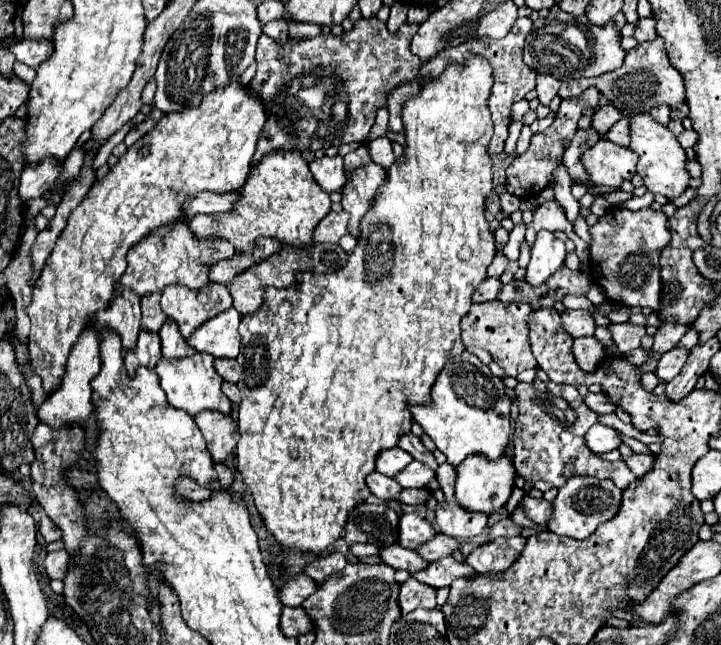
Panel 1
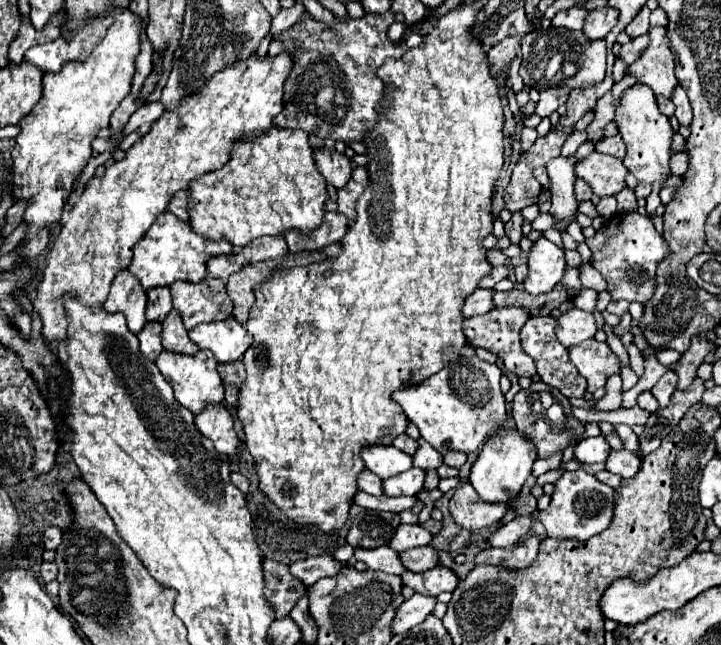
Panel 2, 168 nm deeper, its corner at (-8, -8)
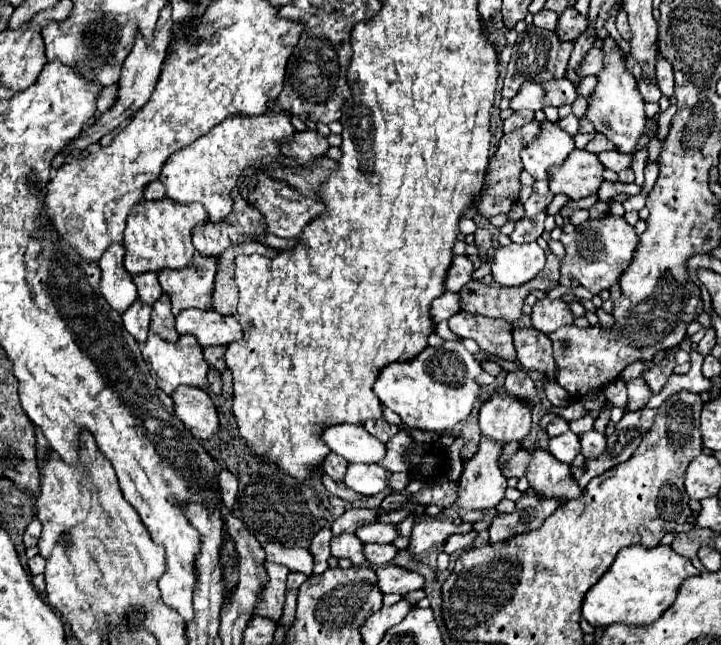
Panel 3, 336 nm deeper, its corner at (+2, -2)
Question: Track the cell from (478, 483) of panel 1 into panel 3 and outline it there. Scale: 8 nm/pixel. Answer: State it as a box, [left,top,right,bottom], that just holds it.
[480,387,532,443]

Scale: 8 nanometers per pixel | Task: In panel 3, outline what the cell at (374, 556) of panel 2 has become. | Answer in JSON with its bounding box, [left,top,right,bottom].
[330,533,370,565]

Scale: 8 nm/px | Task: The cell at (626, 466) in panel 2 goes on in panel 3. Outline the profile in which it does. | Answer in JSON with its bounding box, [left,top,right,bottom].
[580,431,606,459]

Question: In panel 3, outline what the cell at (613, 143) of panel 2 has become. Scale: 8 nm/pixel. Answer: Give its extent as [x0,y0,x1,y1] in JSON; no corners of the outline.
[586,135,614,153]

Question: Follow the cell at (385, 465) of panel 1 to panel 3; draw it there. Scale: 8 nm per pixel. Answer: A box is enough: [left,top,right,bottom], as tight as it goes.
[322,423,386,463]

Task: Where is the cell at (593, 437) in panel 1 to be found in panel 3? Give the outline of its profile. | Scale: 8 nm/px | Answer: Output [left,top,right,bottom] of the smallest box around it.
[548,431,580,465]

